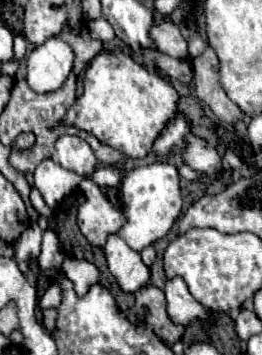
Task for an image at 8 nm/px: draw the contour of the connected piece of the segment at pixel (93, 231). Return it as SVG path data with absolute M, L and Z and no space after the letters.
M90 178L80 182L86 202L78 208L78 228L92 246L103 247L110 234L115 234L124 226L124 214L110 204L110 200L100 192L100 186Z

